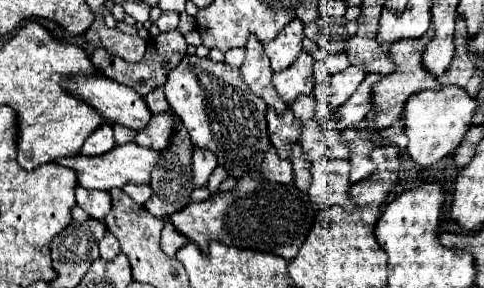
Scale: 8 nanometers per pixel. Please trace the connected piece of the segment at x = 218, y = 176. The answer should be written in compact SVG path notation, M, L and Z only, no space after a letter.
M217 167L217 169L211 173L209 183L207 183L207 187L211 189L211 193L217 193L217 191L219 191L219 185L221 185L225 179L227 179L227 171L225 171L223 167Z

